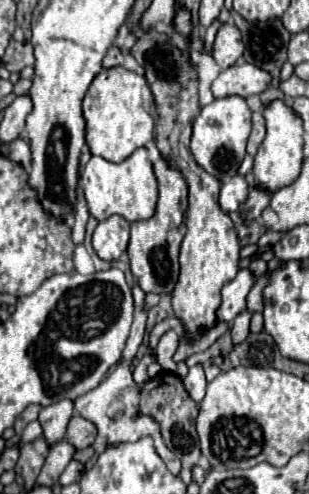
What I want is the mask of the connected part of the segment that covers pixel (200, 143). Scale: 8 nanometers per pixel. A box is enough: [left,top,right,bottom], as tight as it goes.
[191,96,251,180]

